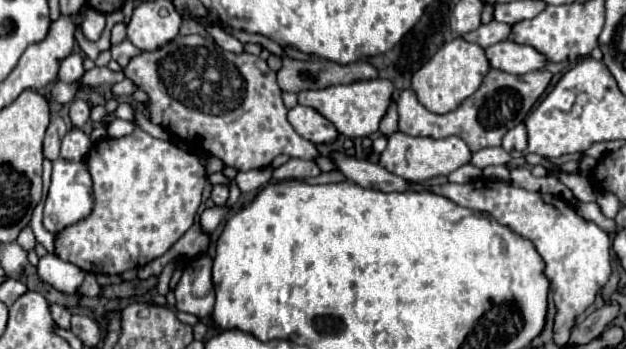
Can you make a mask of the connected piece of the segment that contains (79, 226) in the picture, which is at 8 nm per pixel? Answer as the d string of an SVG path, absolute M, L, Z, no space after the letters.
M135 126L135 130L125 138L113 138L113 146L111 138L95 142L85 162L93 180L95 206L89 218L83 218L55 234L55 254L61 260L91 274L121 274L163 256L191 228L207 180L205 166L195 154L189 154L167 140L157 140Z

